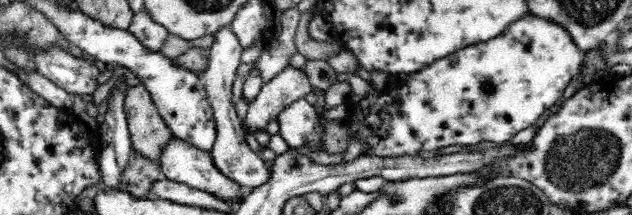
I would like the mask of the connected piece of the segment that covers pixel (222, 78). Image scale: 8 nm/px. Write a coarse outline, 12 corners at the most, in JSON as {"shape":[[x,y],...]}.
{"shape":[[214,34],[201,78],[217,135],[216,168],[248,191],[271,177],[250,149],[232,102],[243,46]]}

